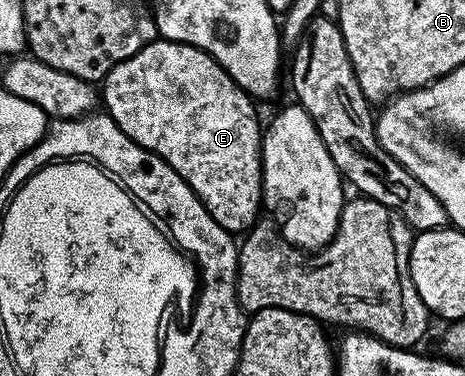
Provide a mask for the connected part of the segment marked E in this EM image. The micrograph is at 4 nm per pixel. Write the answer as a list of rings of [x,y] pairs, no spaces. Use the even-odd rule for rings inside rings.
[[[156,40],[150,42],[148,46],[142,46],[137,53],[129,56],[129,60],[121,60],[121,64],[117,64],[105,75],[101,83],[101,102],[102,105],[103,102],[107,105],[104,106],[105,113],[115,121],[117,128],[121,128],[121,132],[125,132],[125,136],[129,136],[129,140],[133,140],[141,148],[153,152],[161,160],[168,162],[185,179],[192,192],[205,204],[209,216],[213,216],[213,220],[217,220],[217,224],[221,224],[223,230],[246,232],[260,221],[259,210],[261,214],[263,206],[263,155],[261,153],[261,122],[259,126],[259,118],[255,115],[254,104],[256,105],[256,103],[253,101],[252,95],[241,89],[223,71],[221,64],[217,64],[215,59],[209,57],[204,50],[199,50],[196,46],[190,46],[184,42],[168,42],[166,40]]]

